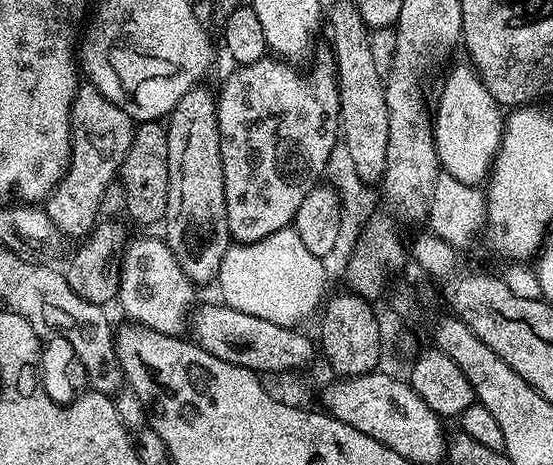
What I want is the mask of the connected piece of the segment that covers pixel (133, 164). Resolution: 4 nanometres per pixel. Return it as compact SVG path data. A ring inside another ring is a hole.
M158 121L138 123L131 147L120 170L122 191L126 194L126 211L138 223L161 224L168 205L168 137L165 126Z

